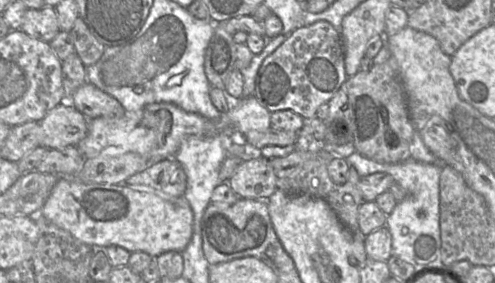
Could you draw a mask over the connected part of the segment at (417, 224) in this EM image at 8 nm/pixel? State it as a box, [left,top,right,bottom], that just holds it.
[347,131,444,266]

